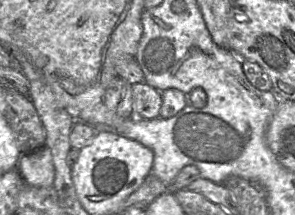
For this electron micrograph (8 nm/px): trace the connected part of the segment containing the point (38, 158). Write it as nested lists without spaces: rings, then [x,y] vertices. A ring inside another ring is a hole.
[[[46,146],[34,152],[22,154],[17,169],[26,185],[35,187],[52,186],[55,170],[51,151]]]

